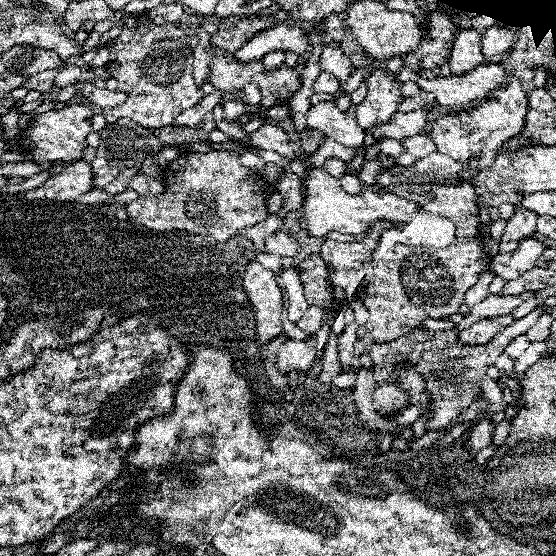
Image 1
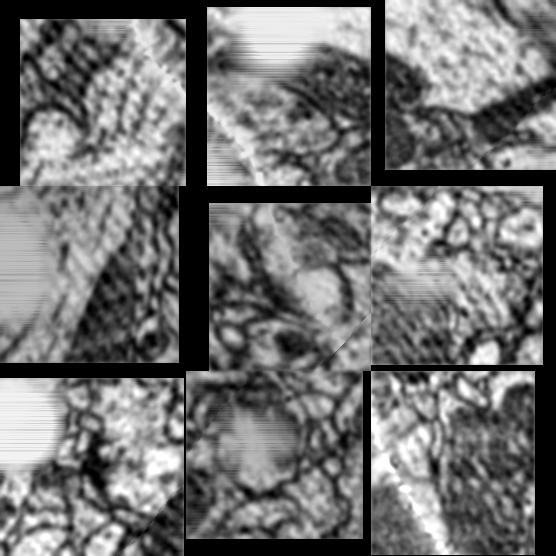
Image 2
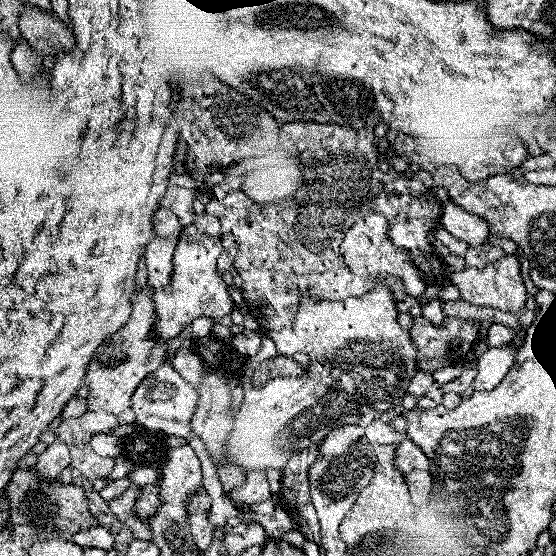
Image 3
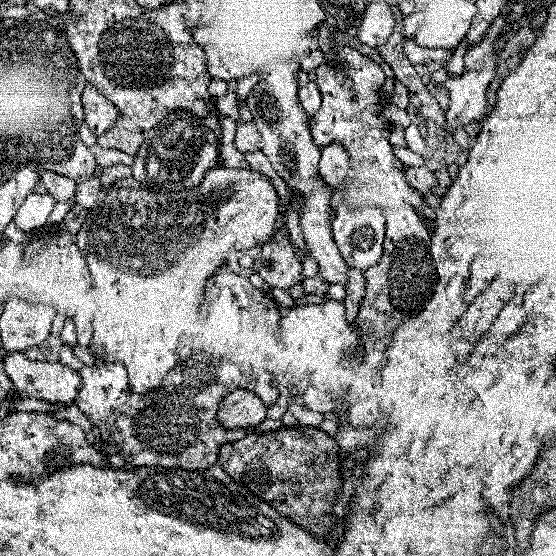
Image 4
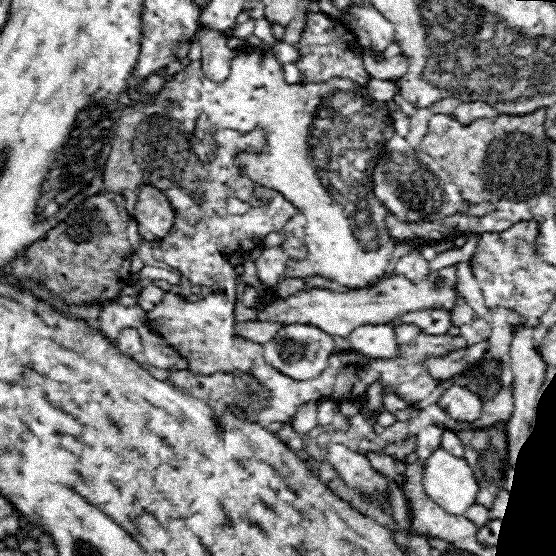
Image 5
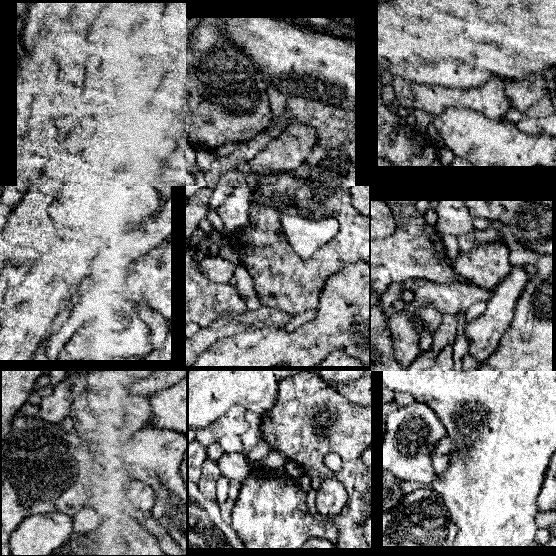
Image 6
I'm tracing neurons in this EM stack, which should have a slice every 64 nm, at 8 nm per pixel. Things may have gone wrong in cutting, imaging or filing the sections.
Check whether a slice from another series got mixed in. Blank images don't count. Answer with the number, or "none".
1

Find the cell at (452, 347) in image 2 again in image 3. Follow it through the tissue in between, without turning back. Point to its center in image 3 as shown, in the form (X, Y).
(437, 347)

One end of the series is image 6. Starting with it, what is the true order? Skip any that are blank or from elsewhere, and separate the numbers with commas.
6, 3, 5, 4, 2

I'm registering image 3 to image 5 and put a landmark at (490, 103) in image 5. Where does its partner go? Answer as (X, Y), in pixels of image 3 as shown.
(430, 492)

